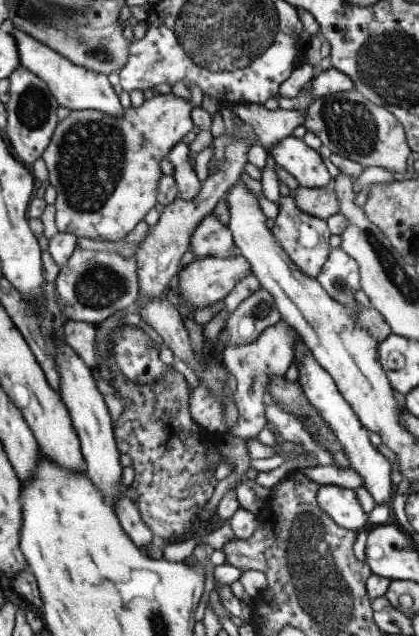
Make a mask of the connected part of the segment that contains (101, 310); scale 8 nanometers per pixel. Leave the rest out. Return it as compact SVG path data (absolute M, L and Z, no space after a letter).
M139 243L133 251L133 256L121 258L117 250L75 249L60 267L54 279L54 291L57 291L61 310L69 320L87 323L101 322L115 311L129 308L138 294L138 279L134 255L139 251Z

